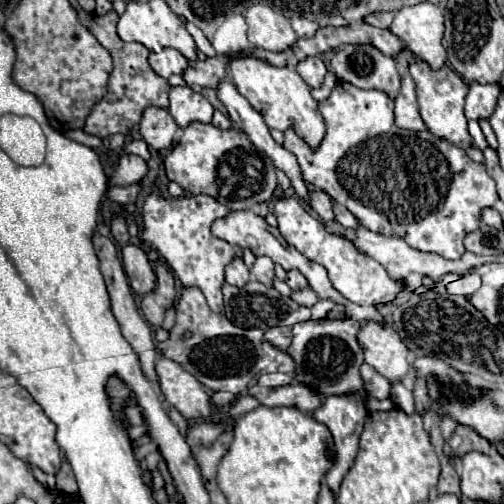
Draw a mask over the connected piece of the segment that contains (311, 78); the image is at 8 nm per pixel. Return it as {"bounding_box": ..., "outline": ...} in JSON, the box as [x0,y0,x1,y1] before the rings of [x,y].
{"bounding_box":[297,56,327,88],"outline":[[[313,56],[313,58],[305,58],[303,62],[297,64],[297,74],[311,88],[319,88],[323,84],[323,78],[327,74],[327,68],[325,68],[325,64],[323,64],[323,60],[319,56]]]}

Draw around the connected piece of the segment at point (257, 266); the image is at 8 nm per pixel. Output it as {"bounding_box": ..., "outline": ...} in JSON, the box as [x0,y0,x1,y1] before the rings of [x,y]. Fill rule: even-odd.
{"bounding_box":[251,256,275,286],"outline":[[[259,256],[251,268],[251,272],[257,276],[259,282],[271,286],[271,280],[275,278],[275,264],[269,260],[269,256]]]}

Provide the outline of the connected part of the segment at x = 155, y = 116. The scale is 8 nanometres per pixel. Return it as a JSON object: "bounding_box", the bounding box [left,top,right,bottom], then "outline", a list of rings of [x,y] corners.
{"bounding_box":[139,106,179,150],"outline":[[[155,106],[145,108],[141,122],[139,122],[139,134],[155,150],[169,148],[173,144],[177,128],[179,126],[173,120],[173,116],[167,110],[155,108]]]}

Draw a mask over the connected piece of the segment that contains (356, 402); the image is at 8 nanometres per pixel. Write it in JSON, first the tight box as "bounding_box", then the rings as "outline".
{"bounding_box":[313,392,367,494],"outline":[[[347,392],[347,394],[341,394],[341,396],[327,396],[323,406],[313,412],[313,418],[317,422],[325,424],[331,430],[331,434],[333,434],[333,442],[335,442],[335,452],[337,454],[335,454],[335,464],[327,472],[325,480],[327,480],[329,488],[337,494],[339,484],[341,484],[345,472],[351,468],[351,464],[355,460],[355,454],[357,454],[359,434],[361,434],[361,428],[365,424],[365,418],[367,418],[367,396],[361,394],[361,392]]]}

